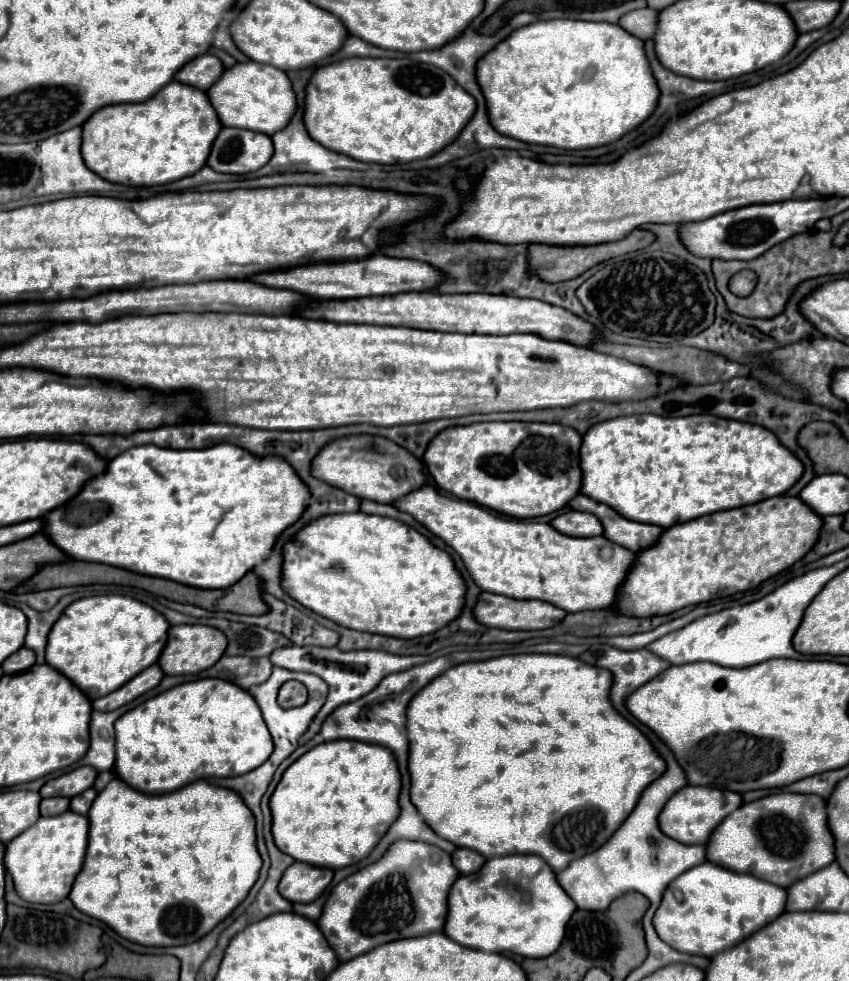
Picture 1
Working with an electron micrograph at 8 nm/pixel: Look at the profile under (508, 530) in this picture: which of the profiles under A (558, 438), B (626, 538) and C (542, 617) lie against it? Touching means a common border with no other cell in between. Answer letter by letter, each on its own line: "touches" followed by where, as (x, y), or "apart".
A: touches (488, 507)
B: touches (619, 544)
C: touches (526, 598)

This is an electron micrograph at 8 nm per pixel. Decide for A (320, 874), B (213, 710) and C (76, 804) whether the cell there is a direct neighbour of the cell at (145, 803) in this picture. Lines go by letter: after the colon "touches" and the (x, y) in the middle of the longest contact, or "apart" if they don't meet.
A: apart
B: touches (156, 792)
C: touches (91, 804)

